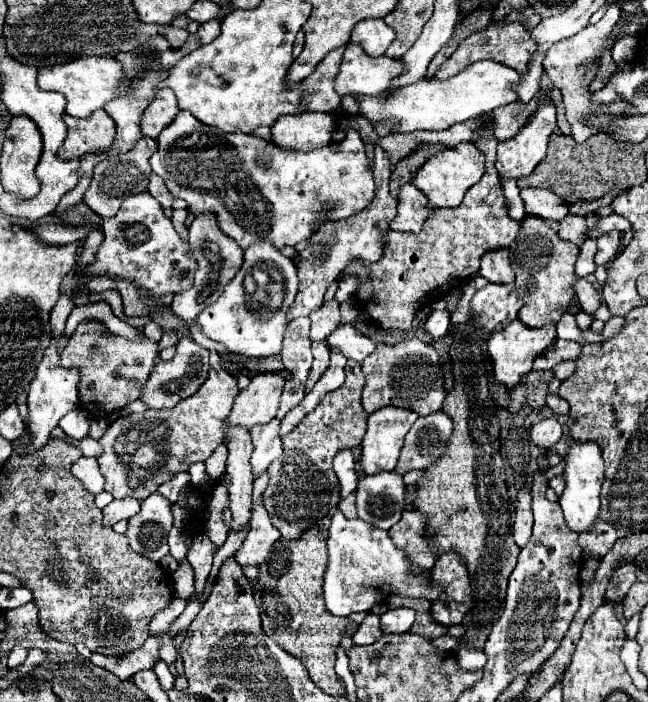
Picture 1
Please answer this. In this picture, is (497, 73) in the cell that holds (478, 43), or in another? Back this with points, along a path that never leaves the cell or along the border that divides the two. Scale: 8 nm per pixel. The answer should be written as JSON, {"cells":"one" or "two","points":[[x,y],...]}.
{"cells":"two","points":[[434,78],[437,80],[448,80],[450,77],[455,77],[464,69],[467,69],[472,63],[483,60],[494,60],[506,64],[521,74]]}

